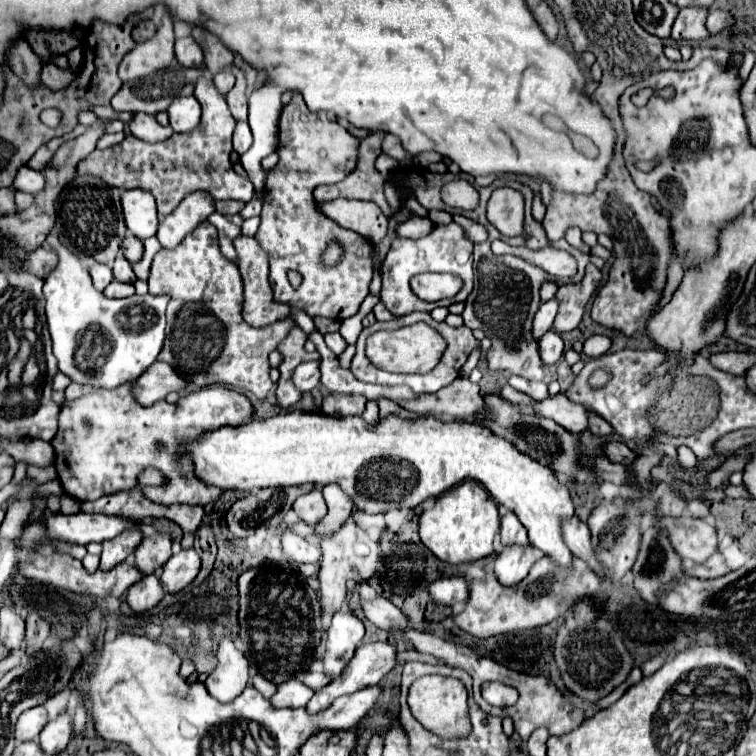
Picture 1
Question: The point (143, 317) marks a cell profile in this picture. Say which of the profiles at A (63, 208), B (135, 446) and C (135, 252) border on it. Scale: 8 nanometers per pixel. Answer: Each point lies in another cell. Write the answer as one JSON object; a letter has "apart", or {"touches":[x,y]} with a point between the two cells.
{"A":{"touches":[71,251]},"B":{"touches":[113,388]},"C":"apart"}

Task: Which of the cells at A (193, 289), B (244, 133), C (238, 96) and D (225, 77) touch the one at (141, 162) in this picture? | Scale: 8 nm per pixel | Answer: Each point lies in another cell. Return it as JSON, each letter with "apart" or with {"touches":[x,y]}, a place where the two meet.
{"A":"apart","B":{"touches":[232,135]},"C":{"touches":[230,109]},"D":{"touches":[216,87]}}

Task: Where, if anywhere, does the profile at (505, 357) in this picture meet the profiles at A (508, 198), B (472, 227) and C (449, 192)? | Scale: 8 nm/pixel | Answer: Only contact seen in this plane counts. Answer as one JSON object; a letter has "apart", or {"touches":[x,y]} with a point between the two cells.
{"A":{"touches":[487,218]},"B":{"touches":[482,224]},"C":{"touches":[478,201]}}

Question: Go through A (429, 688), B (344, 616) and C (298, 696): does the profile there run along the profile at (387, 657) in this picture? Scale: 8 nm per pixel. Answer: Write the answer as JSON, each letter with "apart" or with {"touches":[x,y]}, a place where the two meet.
{"A":"apart","B":{"touches":[347,662]},"C":{"touches":[310,698]}}

